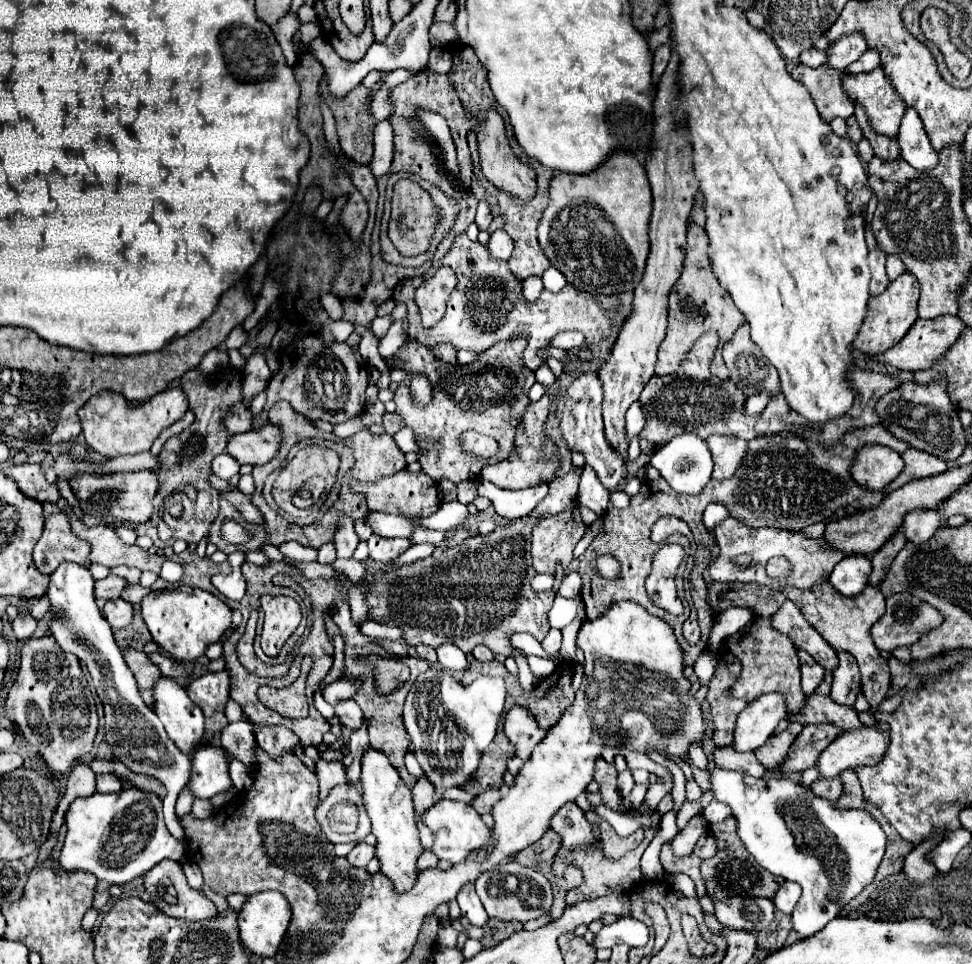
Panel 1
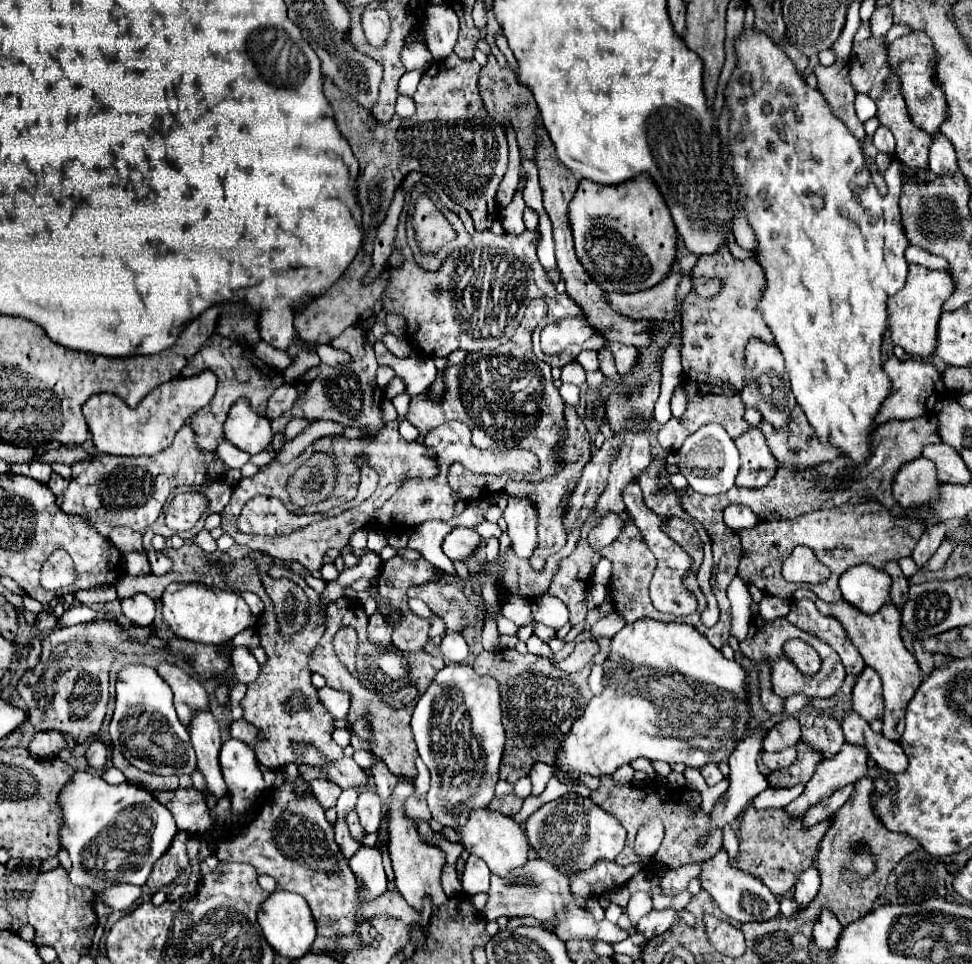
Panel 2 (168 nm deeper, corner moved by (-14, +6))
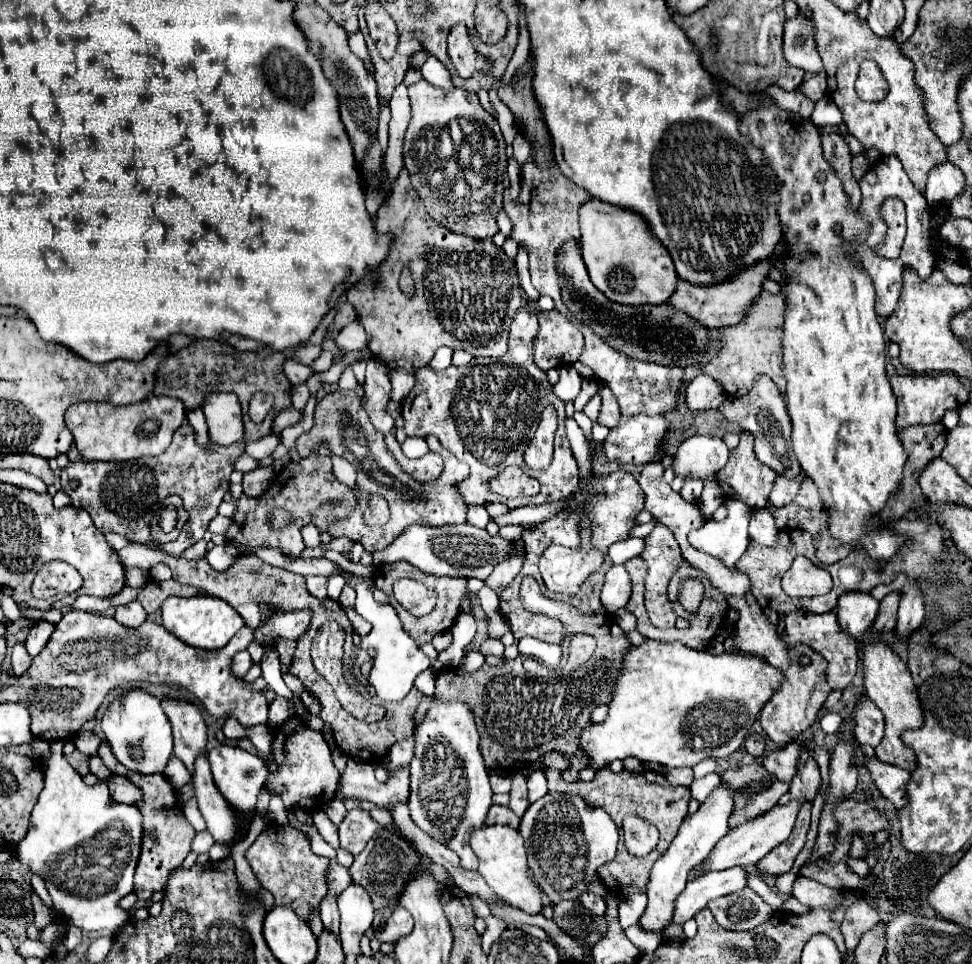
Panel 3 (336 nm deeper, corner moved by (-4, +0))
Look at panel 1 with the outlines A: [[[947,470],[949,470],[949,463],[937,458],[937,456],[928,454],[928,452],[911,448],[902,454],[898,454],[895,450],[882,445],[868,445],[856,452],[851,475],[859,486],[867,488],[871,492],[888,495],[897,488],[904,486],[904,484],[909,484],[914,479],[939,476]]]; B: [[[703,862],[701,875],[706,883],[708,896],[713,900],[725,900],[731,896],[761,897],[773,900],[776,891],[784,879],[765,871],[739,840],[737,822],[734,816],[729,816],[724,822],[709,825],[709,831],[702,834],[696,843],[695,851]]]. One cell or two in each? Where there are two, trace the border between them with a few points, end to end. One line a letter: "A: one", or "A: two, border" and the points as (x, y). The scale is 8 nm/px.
A: two, border (901, 454), (904, 467), (883, 492)
B: two, border (708, 832), (715, 840), (716, 850), (714, 855), (703, 859)

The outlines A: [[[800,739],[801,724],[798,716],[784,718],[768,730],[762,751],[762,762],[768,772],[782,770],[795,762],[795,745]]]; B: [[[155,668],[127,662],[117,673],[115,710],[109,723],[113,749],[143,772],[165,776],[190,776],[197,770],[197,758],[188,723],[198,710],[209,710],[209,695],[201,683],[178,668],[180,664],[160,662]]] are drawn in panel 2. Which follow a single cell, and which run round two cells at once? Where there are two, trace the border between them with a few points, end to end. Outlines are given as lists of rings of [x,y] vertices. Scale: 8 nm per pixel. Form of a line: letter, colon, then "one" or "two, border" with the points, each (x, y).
A: two, border (794, 747), (791, 746), (775, 752), (763, 751)
B: two, border (155, 668), (155, 671), (171, 690), (172, 705), (177, 717), (187, 727)

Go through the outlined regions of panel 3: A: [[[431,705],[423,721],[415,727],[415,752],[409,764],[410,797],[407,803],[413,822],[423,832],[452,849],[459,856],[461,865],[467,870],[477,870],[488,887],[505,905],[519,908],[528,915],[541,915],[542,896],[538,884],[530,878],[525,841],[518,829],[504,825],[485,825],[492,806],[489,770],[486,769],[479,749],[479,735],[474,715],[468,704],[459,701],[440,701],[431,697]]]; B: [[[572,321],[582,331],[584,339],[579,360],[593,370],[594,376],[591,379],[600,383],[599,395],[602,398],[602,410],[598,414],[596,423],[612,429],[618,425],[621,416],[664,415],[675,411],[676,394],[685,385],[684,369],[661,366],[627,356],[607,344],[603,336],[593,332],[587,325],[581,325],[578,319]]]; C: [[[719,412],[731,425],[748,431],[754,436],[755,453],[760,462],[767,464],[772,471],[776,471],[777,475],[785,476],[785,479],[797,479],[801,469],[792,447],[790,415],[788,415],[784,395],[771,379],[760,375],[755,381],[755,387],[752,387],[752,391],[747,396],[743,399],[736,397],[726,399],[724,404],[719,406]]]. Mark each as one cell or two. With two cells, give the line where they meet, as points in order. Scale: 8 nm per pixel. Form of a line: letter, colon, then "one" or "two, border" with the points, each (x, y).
A: two, border (484, 826), (476, 829), (469, 839), (471, 850), (478, 861), (477, 869)
B: two, border (600, 385), (604, 384), (612, 393), (621, 415)
C: one

